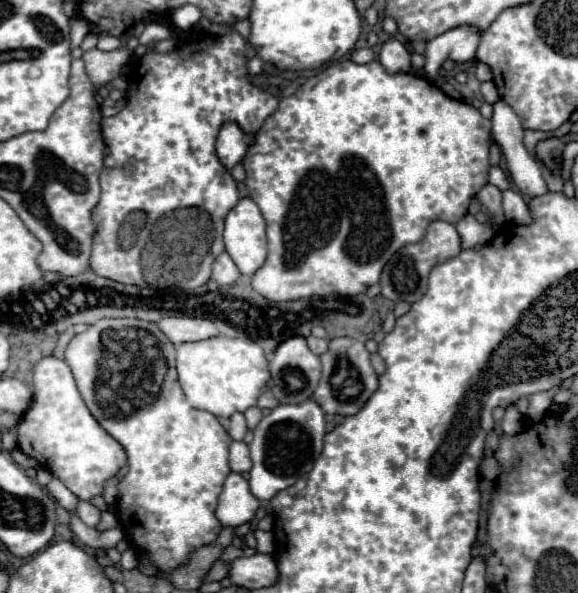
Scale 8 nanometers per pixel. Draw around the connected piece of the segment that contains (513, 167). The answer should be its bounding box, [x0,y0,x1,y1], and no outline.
[491,99,549,199]

